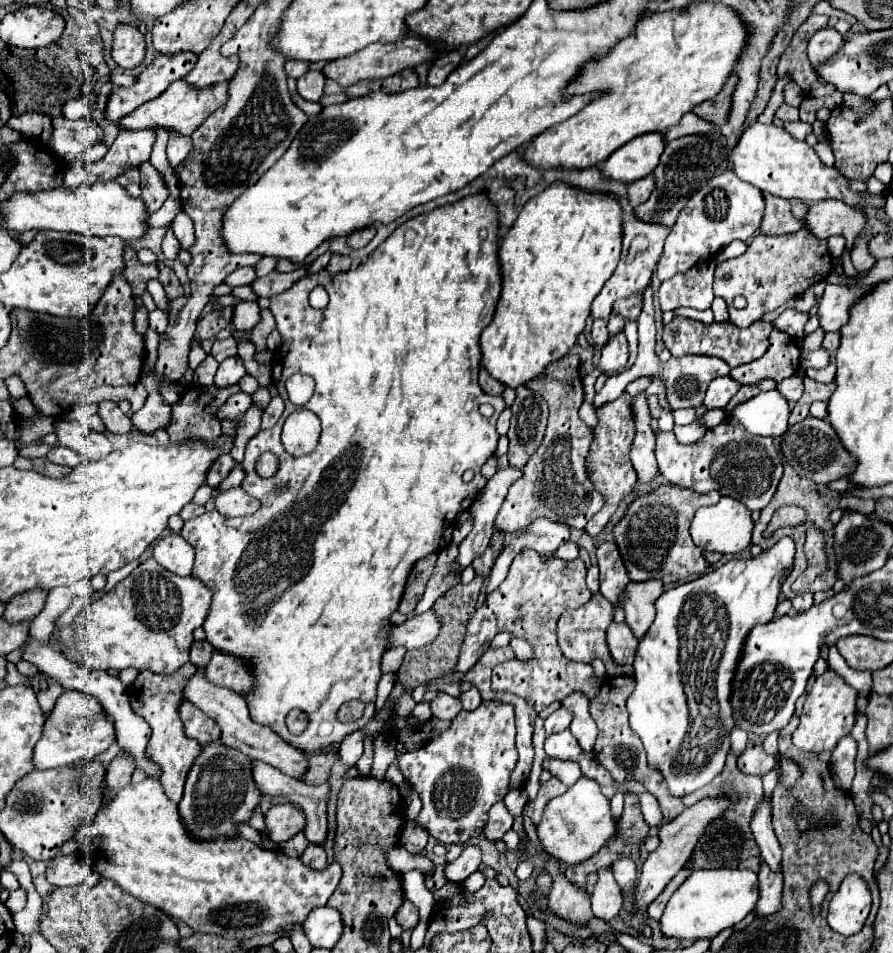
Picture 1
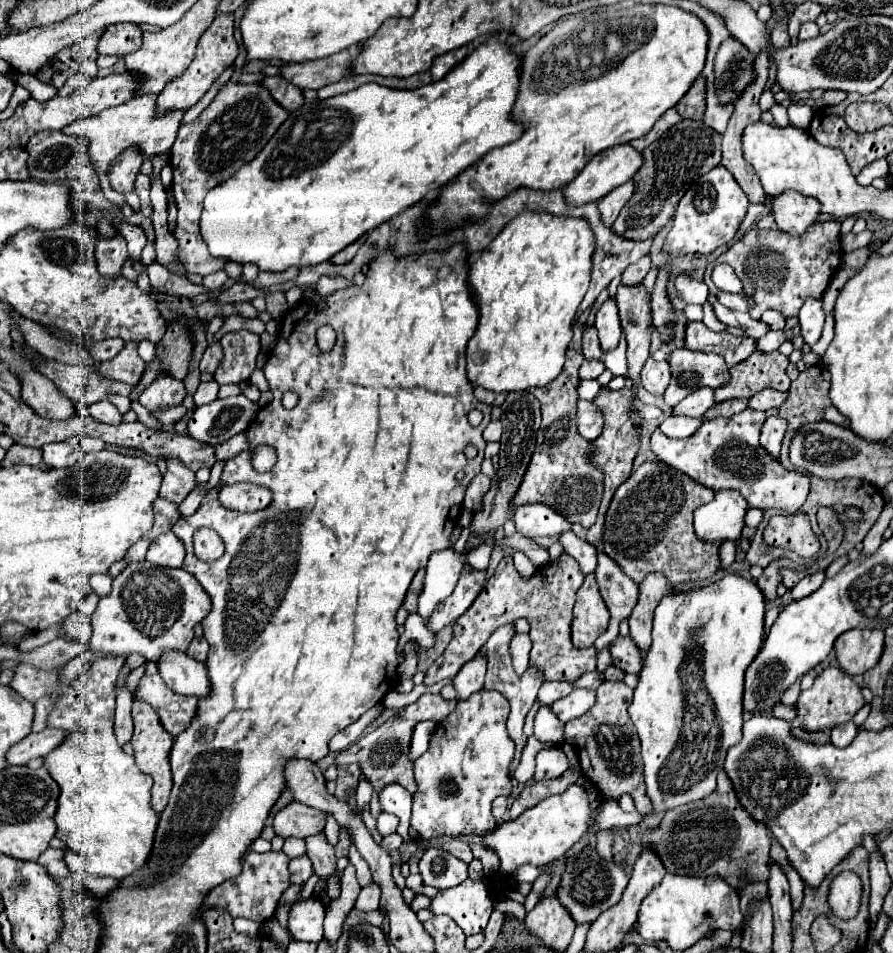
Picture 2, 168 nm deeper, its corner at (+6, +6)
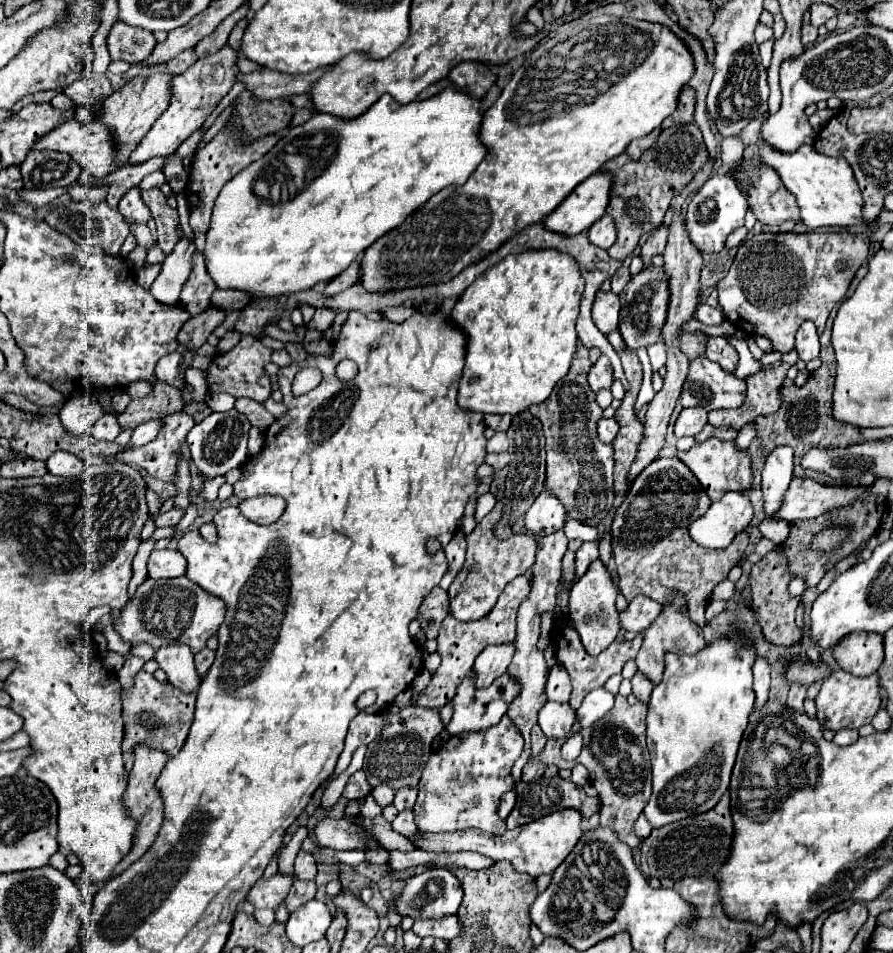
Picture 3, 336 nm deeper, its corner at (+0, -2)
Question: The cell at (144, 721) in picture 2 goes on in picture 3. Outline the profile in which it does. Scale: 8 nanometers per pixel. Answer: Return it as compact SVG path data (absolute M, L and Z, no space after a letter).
M137 744L135 748L135 764L133 764L133 770L129 774L129 786L127 786L127 792L123 796L129 812L133 818L139 820L139 830L137 830L137 838L135 838L135 844L131 848L131 852L121 860L121 864L117 866L117 874L123 872L125 868L129 868L139 856L143 856L147 852L147 848L153 844L161 824L163 824L163 816L165 816L165 804L163 804L163 798L161 798L161 792L155 788L155 782L157 782L157 776L161 774L163 766L167 764L169 756L165 756L165 752L161 750L153 750L149 748L147 744Z

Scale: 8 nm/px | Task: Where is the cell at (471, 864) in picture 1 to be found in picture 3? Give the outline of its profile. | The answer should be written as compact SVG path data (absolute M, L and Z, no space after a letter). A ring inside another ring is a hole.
M429 868L413 878L407 880L407 886L405 890L399 894L399 900L397 900L397 912L401 916L413 916L413 918L439 918L439 916L445 916L445 914L455 914L459 904L461 904L461 882L453 876L451 870L447 868ZM429 884L435 884L435 892L429 892Z

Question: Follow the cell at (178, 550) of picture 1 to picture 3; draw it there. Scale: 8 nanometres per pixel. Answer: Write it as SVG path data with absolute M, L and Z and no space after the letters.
M153 550L147 568L151 578L177 578L185 574L185 558L179 550Z

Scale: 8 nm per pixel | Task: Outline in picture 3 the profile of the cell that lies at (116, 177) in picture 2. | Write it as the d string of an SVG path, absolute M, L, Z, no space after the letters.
M137 186L123 194L123 198L119 200L119 212L127 222L147 222L151 218L149 208L143 204L141 190Z

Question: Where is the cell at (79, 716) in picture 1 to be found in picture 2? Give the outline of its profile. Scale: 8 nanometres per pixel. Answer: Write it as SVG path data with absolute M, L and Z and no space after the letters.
M45 728L39 734L29 734L23 740L19 740L17 744L13 744L7 754L5 760L15 766L15 764L27 764L31 758L41 758L47 752L51 752L53 748L57 748L57 744L67 736L67 732L63 730L53 730L53 728Z

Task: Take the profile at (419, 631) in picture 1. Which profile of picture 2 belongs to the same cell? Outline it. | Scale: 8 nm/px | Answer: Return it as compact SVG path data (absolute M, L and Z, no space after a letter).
M467 562L463 564L463 570L459 574L459 582L453 590L453 594L449 598L445 598L443 602L437 604L437 608L433 610L427 628L433 632L439 632L441 628L453 624L479 596L479 592L483 590L485 584L485 574L487 570L473 570Z

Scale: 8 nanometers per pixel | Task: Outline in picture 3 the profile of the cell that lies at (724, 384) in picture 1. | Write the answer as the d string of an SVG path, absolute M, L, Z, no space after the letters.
M683 408L675 422L675 436L697 436L707 424L705 408Z

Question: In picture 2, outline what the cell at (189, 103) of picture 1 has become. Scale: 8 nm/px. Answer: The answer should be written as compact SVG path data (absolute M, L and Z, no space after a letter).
M137 96L133 100L129 100L127 104L121 104L121 106L115 106L115 108L109 108L109 110L103 110L101 114L97 116L91 116L91 118L83 118L83 120L75 120L71 122L69 126L65 126L61 132L63 134L69 134L69 136L77 136L79 140L85 140L87 146L87 154L89 154L89 162L93 164L95 168L95 174L99 178L99 186L107 198L107 202L121 210L127 202L125 202L125 196L119 194L119 192L113 192L109 188L109 168L119 160L119 156L129 150L129 148L137 148L147 160L151 160L153 156L157 154L165 154L173 142L175 142L175 136L177 136L177 130L181 126L181 118L183 118L183 112L167 112L163 116L155 116L155 98L157 96Z

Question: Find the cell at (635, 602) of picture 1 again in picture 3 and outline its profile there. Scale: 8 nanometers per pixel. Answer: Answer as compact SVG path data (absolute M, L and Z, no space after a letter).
M673 592L669 604L663 606L657 622L653 622L645 632L641 632L641 636L643 636L643 644L637 654L637 668L655 684L663 676L663 654L665 652L693 654L705 646L701 628L687 618L687 600L685 600L685 596L681 596L681 592Z

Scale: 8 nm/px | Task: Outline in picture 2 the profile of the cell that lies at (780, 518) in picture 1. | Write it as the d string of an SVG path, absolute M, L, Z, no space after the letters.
M777 514L769 520L763 538L769 546L795 550L803 558L813 558L819 552L819 542L811 532L805 514Z

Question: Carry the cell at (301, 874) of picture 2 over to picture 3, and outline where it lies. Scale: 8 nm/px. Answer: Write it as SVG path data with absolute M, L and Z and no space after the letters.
M295 879L293 886L291 886L289 894L285 900L287 910L293 912L295 908L303 906L305 902L313 900L317 892L315 881L304 881Z

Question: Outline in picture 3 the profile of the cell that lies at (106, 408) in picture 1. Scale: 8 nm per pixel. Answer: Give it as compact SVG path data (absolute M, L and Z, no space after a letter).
M113 414L101 416L91 428L91 434L97 440L115 440L119 432L121 432L121 426L117 424L117 416L113 416Z

